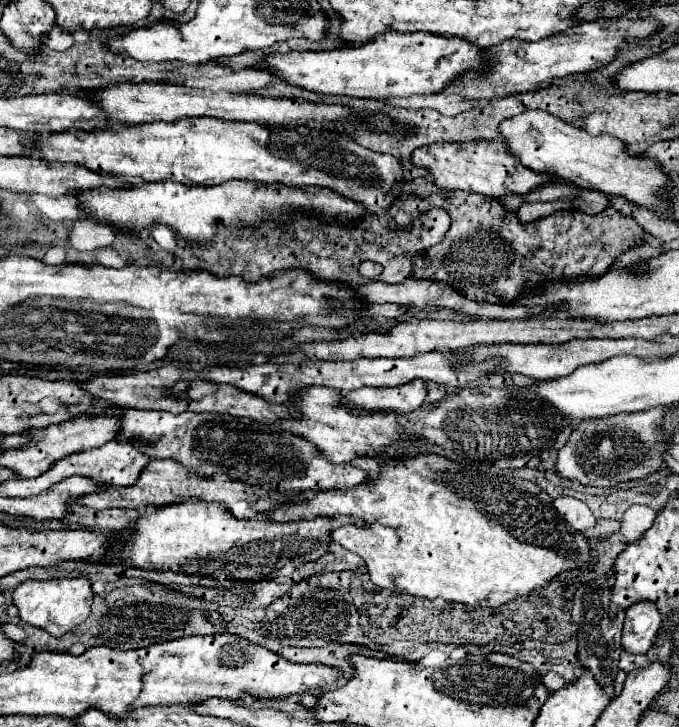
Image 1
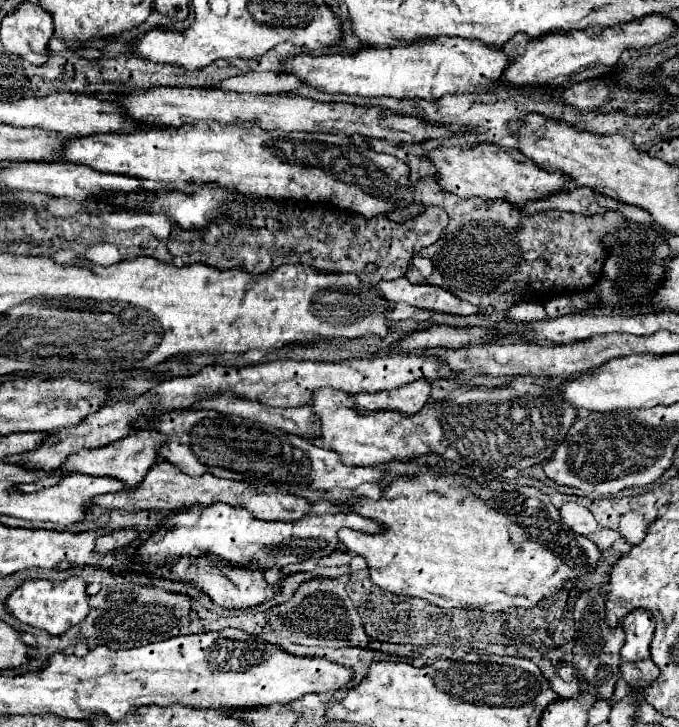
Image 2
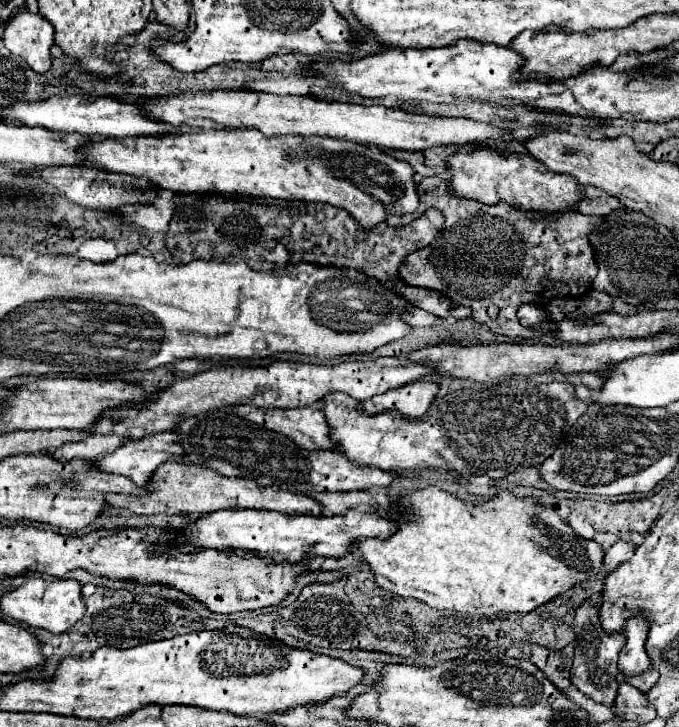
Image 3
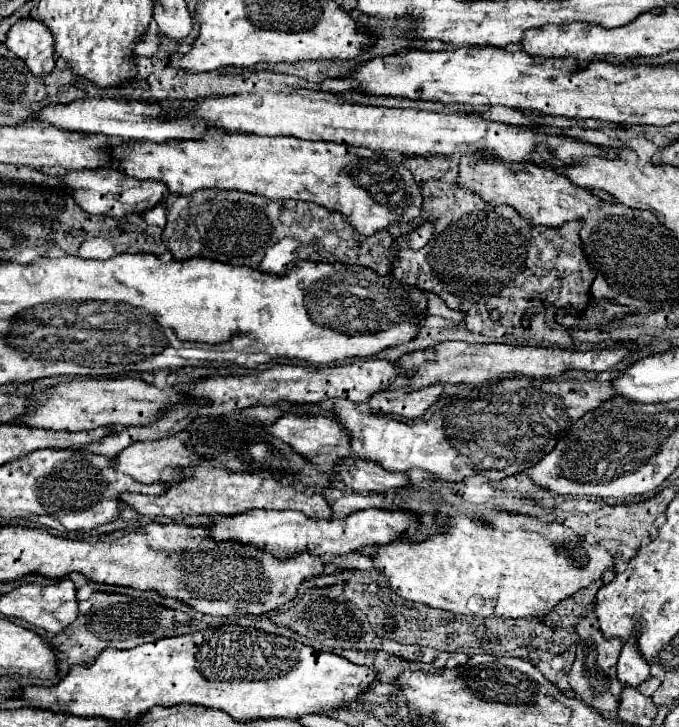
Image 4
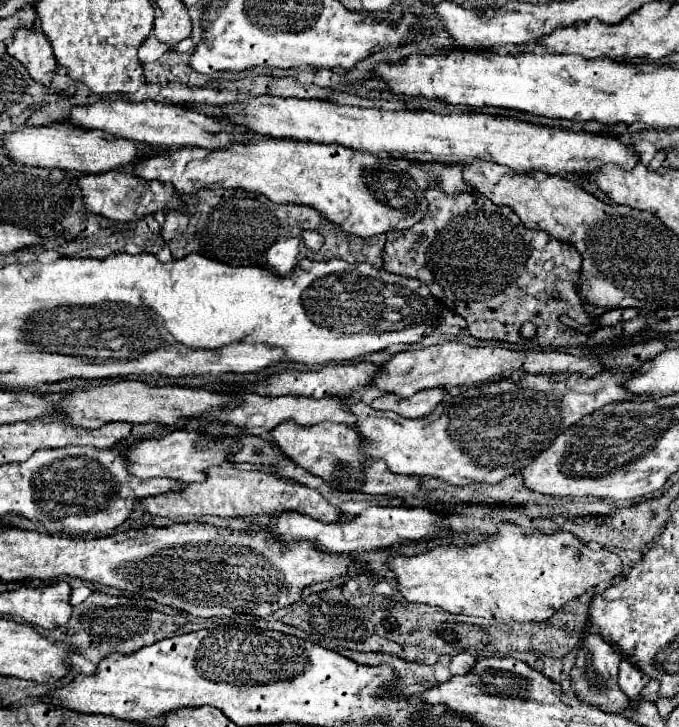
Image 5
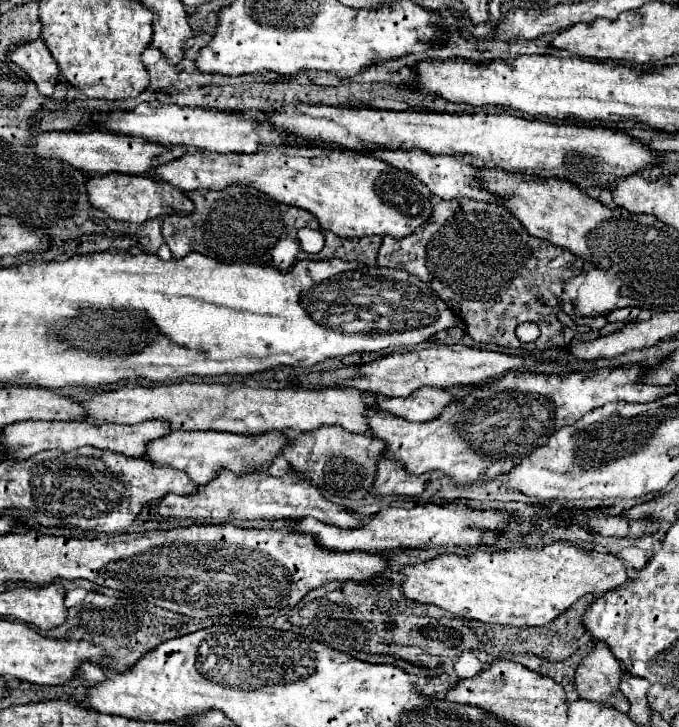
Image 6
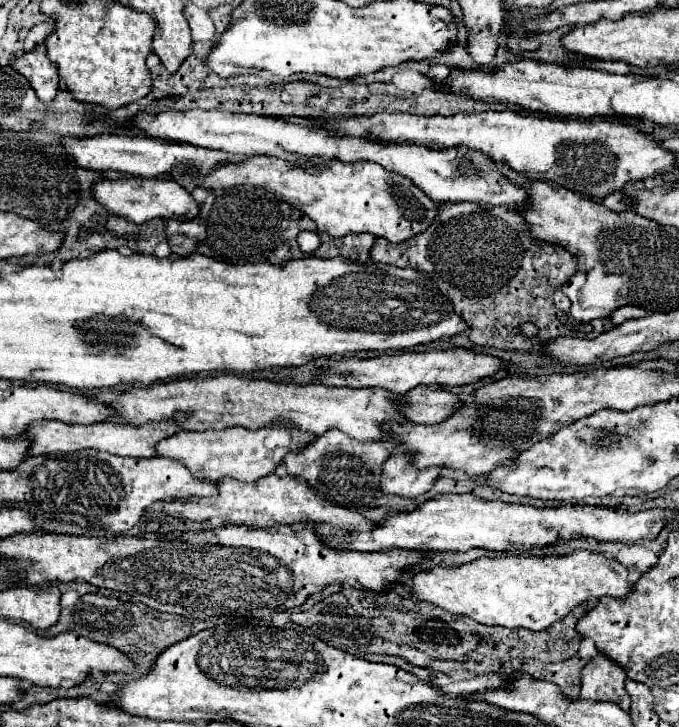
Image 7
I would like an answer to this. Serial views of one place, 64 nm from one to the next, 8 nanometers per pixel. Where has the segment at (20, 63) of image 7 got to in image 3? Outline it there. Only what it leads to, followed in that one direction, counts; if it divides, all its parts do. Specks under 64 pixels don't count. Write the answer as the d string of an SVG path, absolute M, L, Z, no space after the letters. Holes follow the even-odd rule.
M22 8L20 14L8 22L2 42L12 54L22 56L34 72L44 74L50 70L54 28L40 14L30 14L26 8Z

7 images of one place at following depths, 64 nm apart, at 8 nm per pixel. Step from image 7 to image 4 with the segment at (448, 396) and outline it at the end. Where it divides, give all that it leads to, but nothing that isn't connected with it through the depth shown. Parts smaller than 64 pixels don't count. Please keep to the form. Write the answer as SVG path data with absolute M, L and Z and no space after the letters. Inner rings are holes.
M428 386L416 392L402 392L400 390L386 390L386 392L376 392L370 398L370 408L372 412L384 412L384 414L398 414L404 418L420 418L442 394L442 386Z

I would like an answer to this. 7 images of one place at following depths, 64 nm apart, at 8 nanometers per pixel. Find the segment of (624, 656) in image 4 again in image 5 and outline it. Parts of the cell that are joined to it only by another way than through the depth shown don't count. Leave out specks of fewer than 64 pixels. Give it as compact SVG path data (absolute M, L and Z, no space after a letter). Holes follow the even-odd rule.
M622 658L620 674L618 674L618 686L630 698L632 704L636 704L642 698L640 692L648 682L650 682L650 678L644 676L644 672L640 672L638 668L634 668L634 664L630 664L626 658Z

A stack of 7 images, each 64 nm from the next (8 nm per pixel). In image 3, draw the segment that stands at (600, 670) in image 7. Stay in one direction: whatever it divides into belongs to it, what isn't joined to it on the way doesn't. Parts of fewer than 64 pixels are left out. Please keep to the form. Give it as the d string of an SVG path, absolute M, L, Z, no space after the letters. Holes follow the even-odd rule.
M584 602L574 618L574 632L576 632L576 652L574 662L570 668L570 682L588 698L608 708L614 706L614 698L618 692L618 654L624 646L624 634L606 634L600 626L598 606Z

